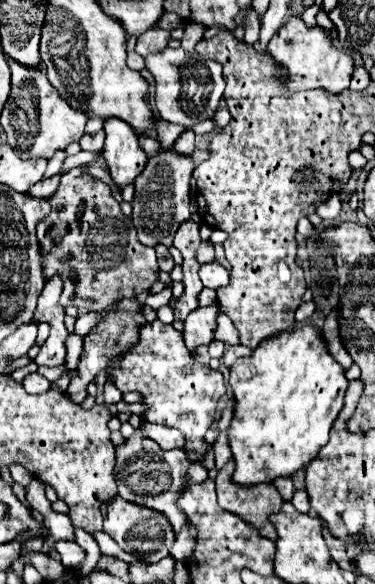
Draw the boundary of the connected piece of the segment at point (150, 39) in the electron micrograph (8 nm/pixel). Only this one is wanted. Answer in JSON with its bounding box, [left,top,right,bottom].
[136,29,170,57]

